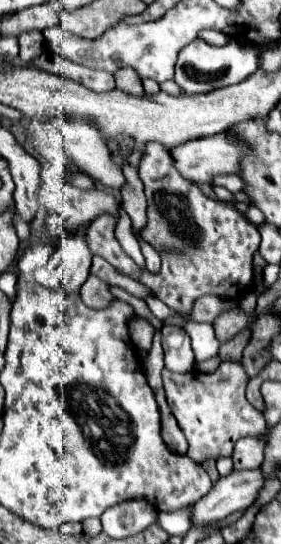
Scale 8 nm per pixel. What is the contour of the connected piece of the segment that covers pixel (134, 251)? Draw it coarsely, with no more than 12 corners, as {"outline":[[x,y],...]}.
{"outline":[[122,205],[115,236],[123,250],[145,268],[140,243]]}

